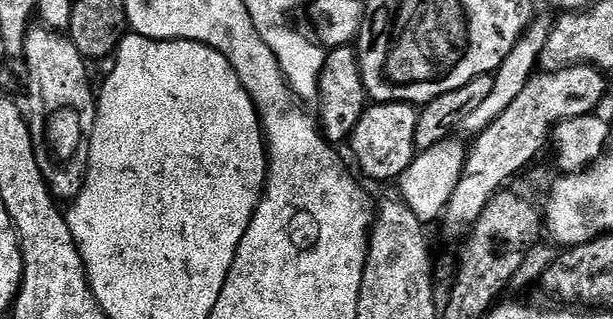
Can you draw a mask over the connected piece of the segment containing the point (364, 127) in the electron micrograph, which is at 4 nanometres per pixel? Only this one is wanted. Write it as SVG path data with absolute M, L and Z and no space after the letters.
M378 102L369 105L358 120L350 139L352 154L360 165L359 173L376 182L398 180L416 159L414 132L418 132L420 110L408 102Z

